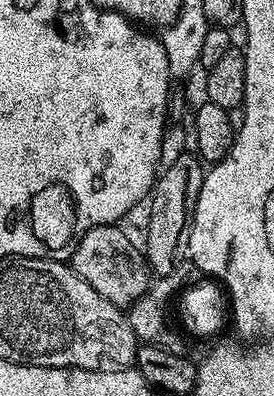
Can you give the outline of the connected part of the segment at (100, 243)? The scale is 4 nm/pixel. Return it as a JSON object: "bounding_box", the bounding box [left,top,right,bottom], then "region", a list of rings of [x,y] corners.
{"bounding_box":[71,224,151,307],"region":[[[120,224],[100,225],[87,231],[75,247],[71,268],[91,287],[95,287],[103,299],[118,307],[128,307],[149,289],[151,270],[142,250],[133,246],[132,239],[121,228]]]}

